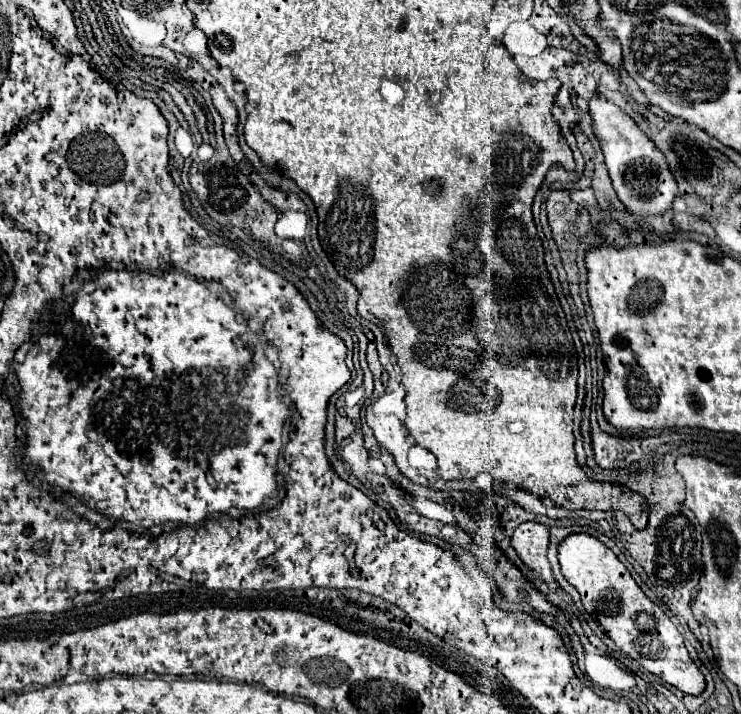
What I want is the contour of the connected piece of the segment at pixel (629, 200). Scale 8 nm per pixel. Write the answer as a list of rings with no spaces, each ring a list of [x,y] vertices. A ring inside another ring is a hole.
[[[604,98],[590,100],[592,130],[600,142],[612,186],[618,194],[618,200],[624,204],[626,212],[636,218],[662,216],[672,208],[674,198],[678,196],[678,186],[674,176],[668,170],[664,154],[646,138],[646,134],[626,116],[618,106],[610,104]]]

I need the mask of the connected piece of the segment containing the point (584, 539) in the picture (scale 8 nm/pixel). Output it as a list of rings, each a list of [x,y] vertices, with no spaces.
[[[570,534],[558,546],[558,562],[568,584],[580,592],[586,612],[600,622],[604,634],[614,640],[624,654],[638,660],[648,672],[660,676],[680,692],[692,696],[702,694],[706,682],[702,672],[688,656],[684,638],[672,620],[640,590],[626,566],[608,546],[590,534]]]

